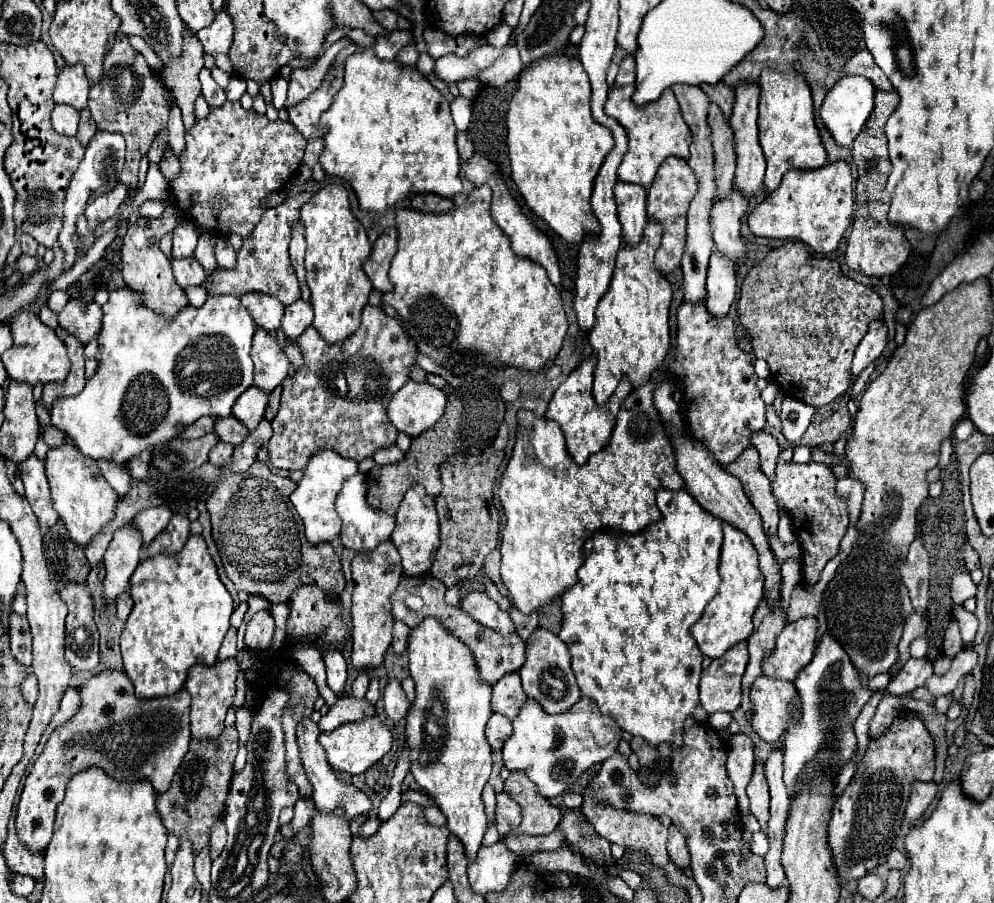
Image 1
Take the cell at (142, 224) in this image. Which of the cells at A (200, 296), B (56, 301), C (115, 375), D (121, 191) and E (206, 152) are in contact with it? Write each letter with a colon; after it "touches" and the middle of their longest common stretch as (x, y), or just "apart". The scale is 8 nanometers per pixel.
A: touches (187, 297)
B: apart
C: touches (150, 309)
D: apart
E: touches (180, 212)

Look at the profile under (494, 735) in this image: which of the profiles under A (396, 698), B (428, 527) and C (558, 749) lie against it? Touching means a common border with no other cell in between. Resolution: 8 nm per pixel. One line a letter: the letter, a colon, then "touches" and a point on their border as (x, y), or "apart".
A: apart
B: apart
C: touches (509, 736)

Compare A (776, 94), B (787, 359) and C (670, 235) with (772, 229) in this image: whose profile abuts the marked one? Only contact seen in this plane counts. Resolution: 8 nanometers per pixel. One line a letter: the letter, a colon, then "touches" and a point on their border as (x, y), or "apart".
A: touches (795, 169)
B: touches (805, 246)
C: apart

